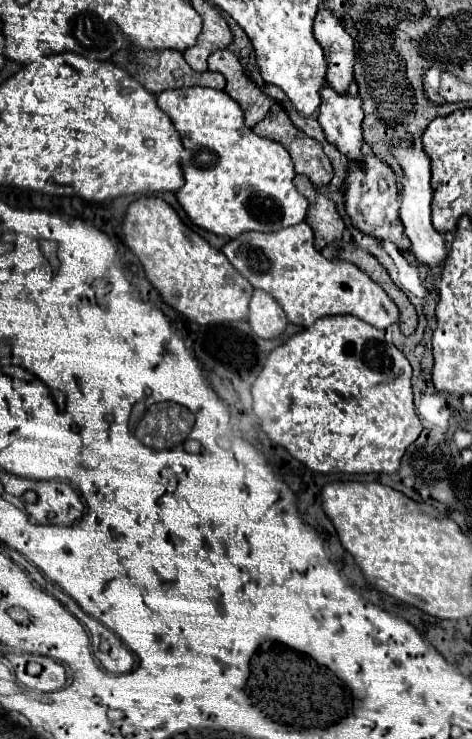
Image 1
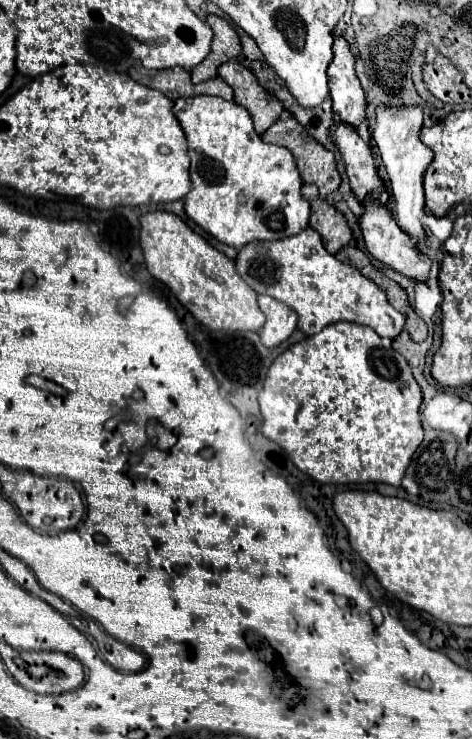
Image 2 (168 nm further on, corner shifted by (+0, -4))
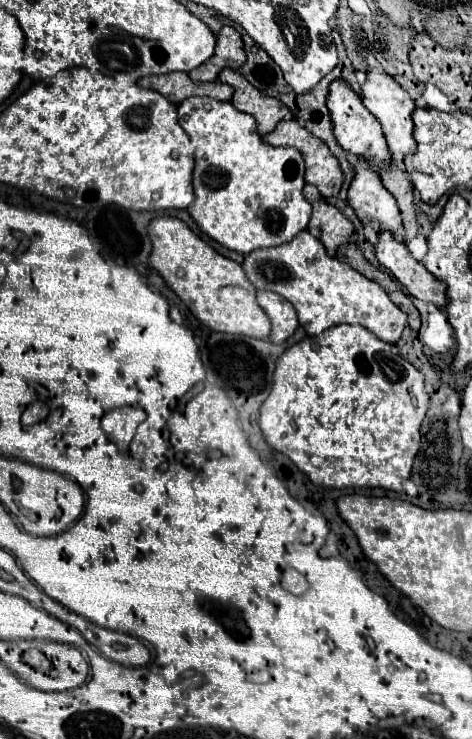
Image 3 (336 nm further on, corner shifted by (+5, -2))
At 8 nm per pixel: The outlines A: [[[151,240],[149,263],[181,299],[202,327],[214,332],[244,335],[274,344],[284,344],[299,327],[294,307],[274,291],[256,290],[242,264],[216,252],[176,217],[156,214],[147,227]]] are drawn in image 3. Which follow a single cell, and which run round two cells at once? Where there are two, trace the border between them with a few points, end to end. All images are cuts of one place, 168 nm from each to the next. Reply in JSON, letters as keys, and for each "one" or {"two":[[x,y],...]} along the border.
{"A":{"two":[[257,290],[257,303],[270,321],[269,339]]}}

